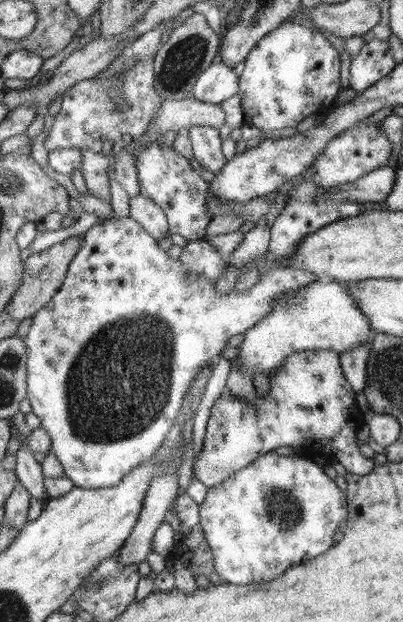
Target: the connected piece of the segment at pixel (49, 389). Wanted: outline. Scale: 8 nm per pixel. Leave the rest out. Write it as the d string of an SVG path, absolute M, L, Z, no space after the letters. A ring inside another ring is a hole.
M131 217L107 219L101 224L93 225L83 235L80 249L69 264L64 284L57 290L49 304L43 306L31 318L31 328L24 338L28 352L26 362L27 399L31 403L33 414L40 418L40 427L44 428L50 436L52 453L62 464L65 476L73 481L75 487L105 489L117 486L124 476L154 456L154 452L162 445L166 434L172 427L176 414L183 406L188 385L203 367L217 359L221 350L227 346L227 341L235 335L244 334L261 322L273 309L277 299L281 299L283 295L289 295L301 287L311 285L314 280L309 272L295 270L291 266L281 264L281 266L271 268L269 272L261 274L261 278L259 278L257 285L253 286L253 289L246 292L233 291L229 292L227 296L221 296L213 284L207 280L199 278L197 282L189 282L187 272L185 272L185 268L179 259L169 258L167 252L159 247L158 240L145 232L143 227Z

